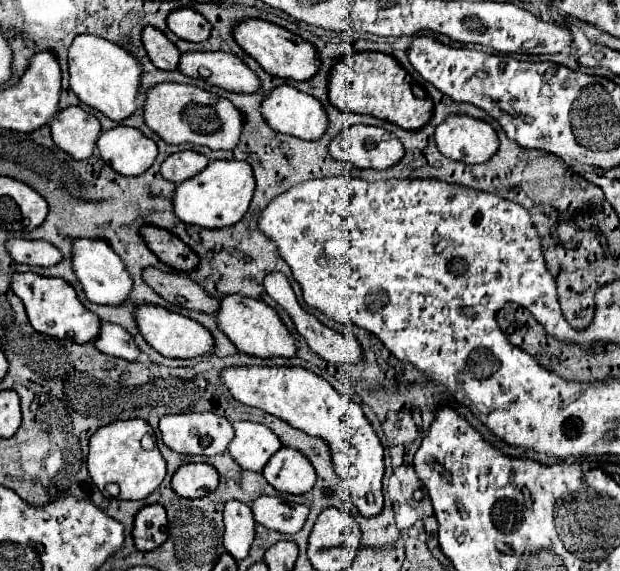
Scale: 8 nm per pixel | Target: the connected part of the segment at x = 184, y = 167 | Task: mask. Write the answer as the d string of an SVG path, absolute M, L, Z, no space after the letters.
M183 150L177 154L171 154L163 164L161 164L161 174L165 180L181 184L183 180L193 178L199 174L203 168L207 168L209 160L203 154L197 154L193 150Z

